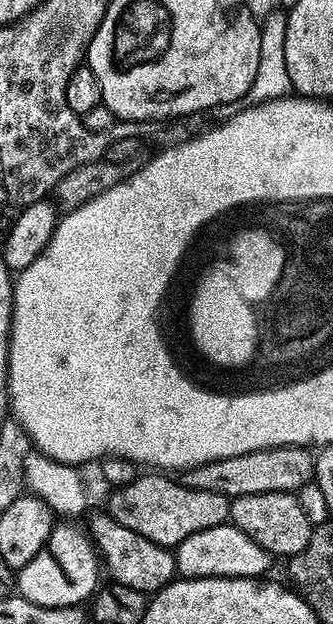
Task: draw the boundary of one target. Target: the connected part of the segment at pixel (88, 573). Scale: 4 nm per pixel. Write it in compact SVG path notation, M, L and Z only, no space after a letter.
M55 526L46 547L28 565L17 568L16 591L41 607L77 607L85 604L100 586L100 556L87 532L78 527Z

